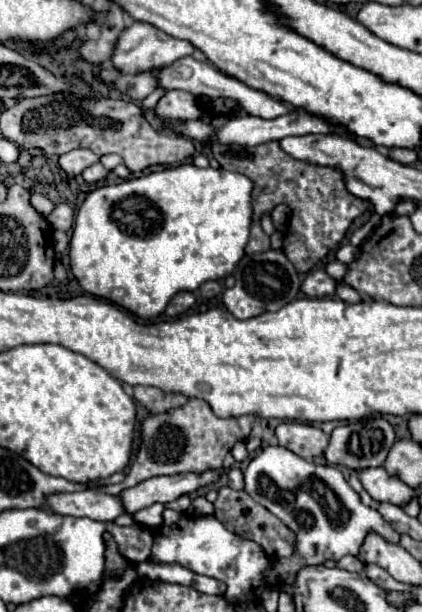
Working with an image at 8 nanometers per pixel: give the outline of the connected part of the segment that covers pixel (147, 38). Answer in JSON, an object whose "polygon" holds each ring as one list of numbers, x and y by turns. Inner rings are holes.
{"polygon":[[135,23,119,35,119,41,113,51,113,65,123,73,137,73,137,71,153,71,171,65,173,61,193,55,195,47,189,41,177,41,175,37,163,33,151,23]]}

